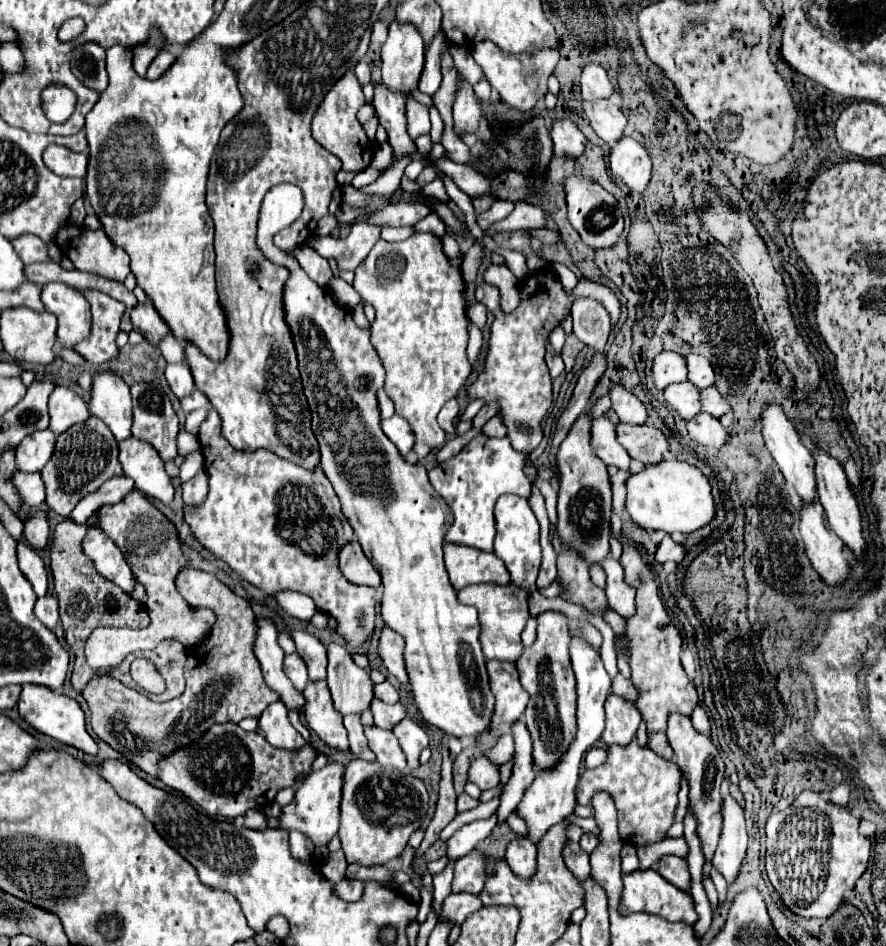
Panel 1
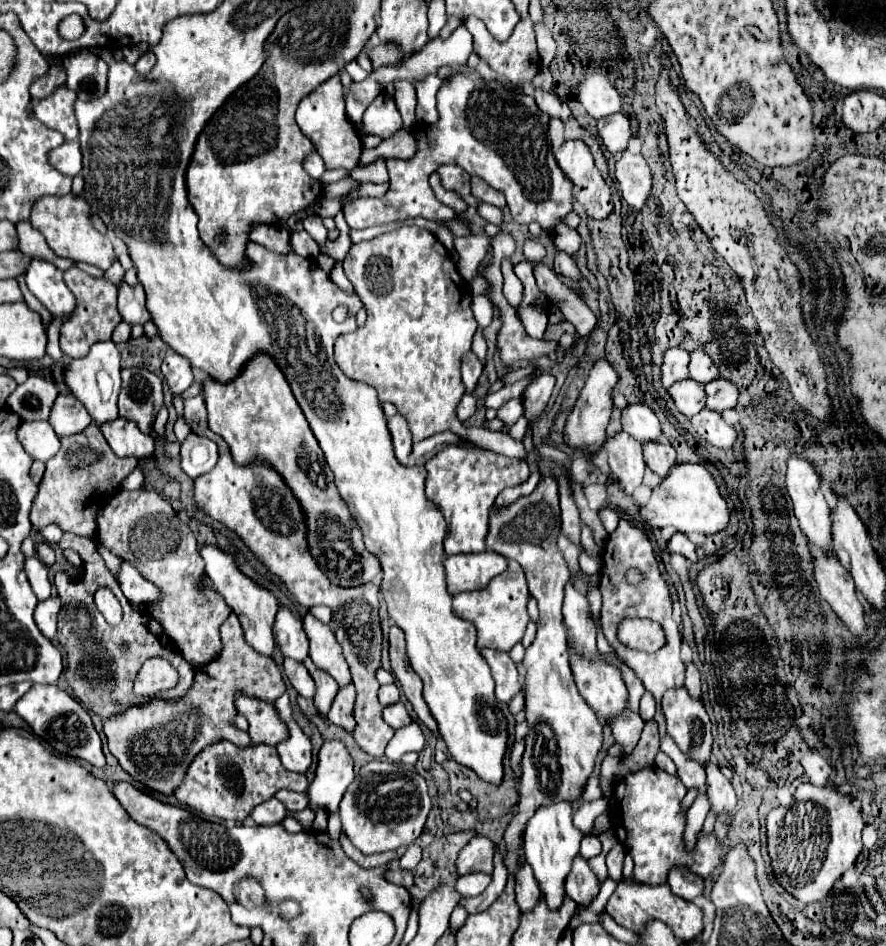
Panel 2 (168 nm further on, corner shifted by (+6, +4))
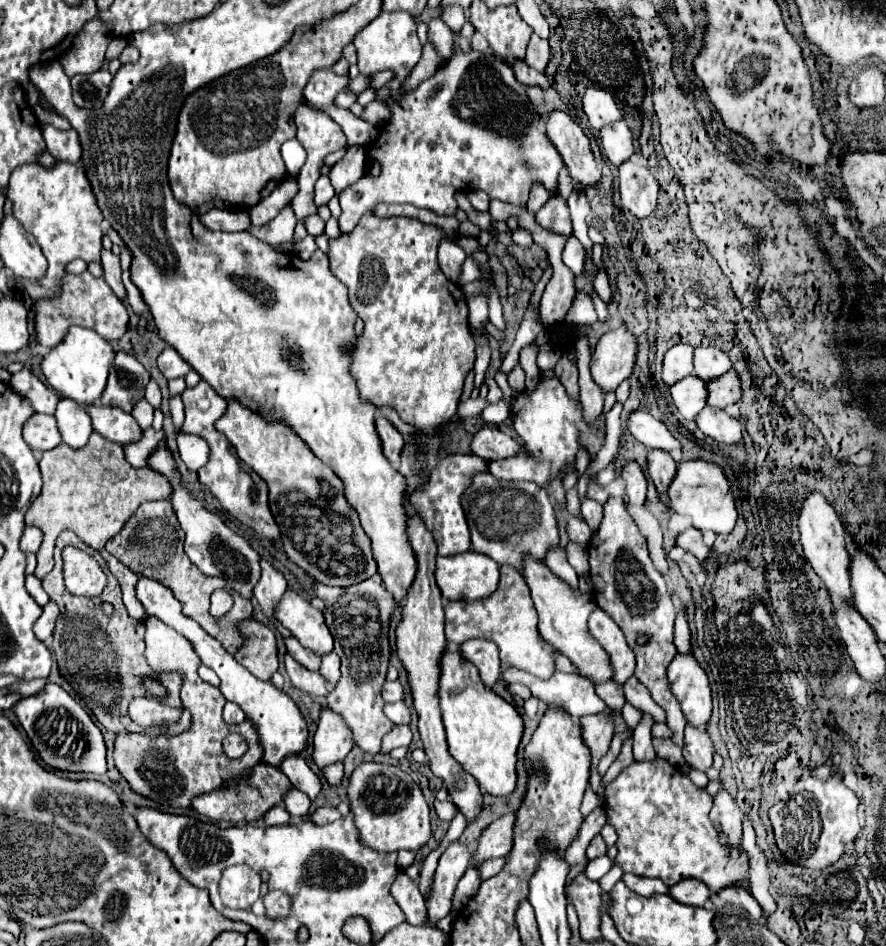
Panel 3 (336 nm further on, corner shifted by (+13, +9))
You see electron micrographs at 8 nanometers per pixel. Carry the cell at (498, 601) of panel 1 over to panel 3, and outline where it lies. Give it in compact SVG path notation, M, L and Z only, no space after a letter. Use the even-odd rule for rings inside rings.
M512 565L500 567L498 589L480 601L446 601L446 641L460 645L468 639L490 639L500 649L502 669L516 667L534 677L548 679L556 671L552 645L544 641L536 629L536 609L530 599L530 591Z

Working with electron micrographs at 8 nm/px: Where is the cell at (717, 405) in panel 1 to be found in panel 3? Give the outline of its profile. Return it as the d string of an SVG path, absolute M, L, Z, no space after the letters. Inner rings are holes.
M734 369L708 383L708 405L724 409L740 399L740 377Z

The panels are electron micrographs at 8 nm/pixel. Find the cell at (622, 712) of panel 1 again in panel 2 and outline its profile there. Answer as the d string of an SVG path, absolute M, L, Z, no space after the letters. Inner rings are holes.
M571 654L569 662L579 694L603 724L609 726L613 718L629 710L629 692L615 666L607 664L601 656L597 660L589 660Z

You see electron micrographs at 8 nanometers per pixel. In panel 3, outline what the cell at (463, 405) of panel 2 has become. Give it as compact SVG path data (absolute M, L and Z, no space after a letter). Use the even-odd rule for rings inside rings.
M478 397L476 399L470 398L470 401L466 401L464 405L460 405L457 413L465 419L478 421L481 413L485 407L490 405L487 398Z

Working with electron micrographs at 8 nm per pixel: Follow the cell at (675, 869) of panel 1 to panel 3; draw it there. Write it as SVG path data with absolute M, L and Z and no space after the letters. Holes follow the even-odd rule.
M684 879L670 887L670 895L684 905L702 907L710 899L710 889L696 879Z

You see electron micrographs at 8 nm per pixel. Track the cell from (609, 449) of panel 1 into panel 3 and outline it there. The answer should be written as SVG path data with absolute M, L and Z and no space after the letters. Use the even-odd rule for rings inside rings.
M630 461L622 469L620 477L626 481L626 499L630 505L644 505L646 501L646 477L638 463Z

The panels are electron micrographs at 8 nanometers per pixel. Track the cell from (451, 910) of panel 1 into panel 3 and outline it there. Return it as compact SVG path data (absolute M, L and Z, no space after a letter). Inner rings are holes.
M498 857L498 859L488 859L480 865L480 877L482 879L488 879L488 877L494 877L496 873L500 873L500 869L508 863L508 857Z

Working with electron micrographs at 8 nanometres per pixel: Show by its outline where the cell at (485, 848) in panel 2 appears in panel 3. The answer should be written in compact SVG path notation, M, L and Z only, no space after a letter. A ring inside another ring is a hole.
M506 813L496 819L488 829L482 831L478 849L474 851L474 861L482 863L492 857L506 857L512 849L512 829L516 823L516 813Z

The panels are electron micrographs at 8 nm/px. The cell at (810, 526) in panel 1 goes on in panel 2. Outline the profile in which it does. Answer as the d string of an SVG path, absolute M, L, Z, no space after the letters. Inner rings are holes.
M817 554L813 558L813 574L819 594L829 602L835 614L851 628L853 636L863 634L863 606L855 594L855 584L843 570L835 554Z

